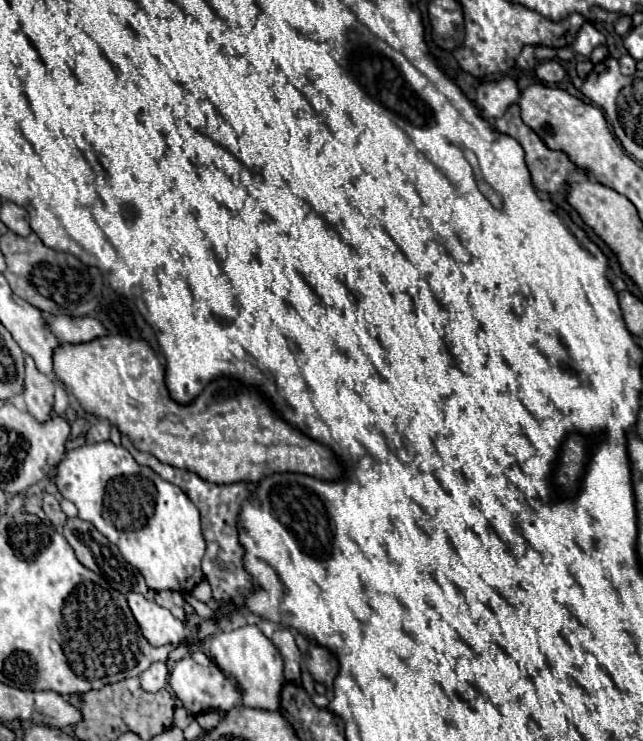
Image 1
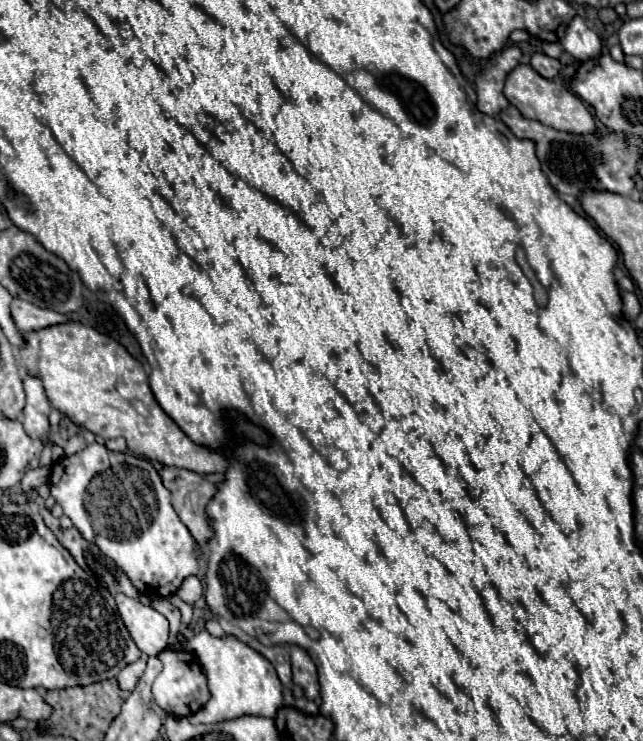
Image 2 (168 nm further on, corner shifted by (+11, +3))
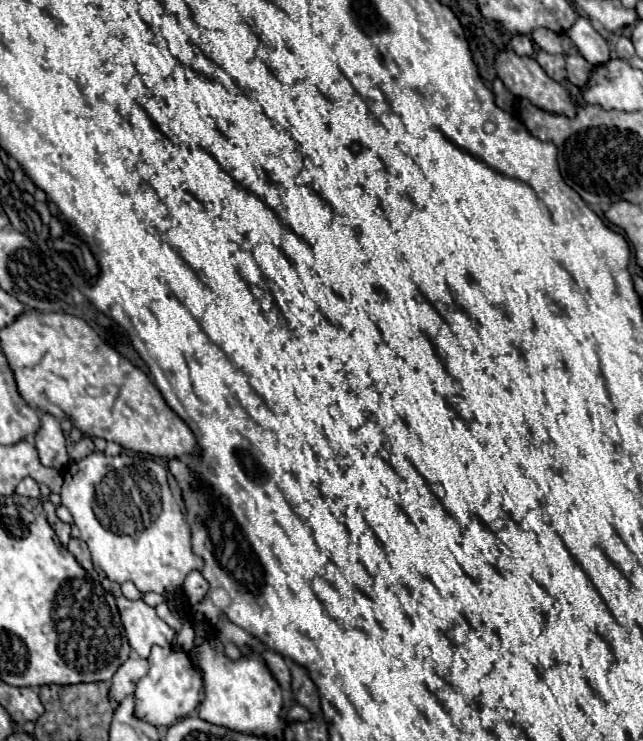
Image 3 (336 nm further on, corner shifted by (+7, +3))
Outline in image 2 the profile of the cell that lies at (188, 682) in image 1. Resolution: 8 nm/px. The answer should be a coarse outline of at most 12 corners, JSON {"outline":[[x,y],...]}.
{"outline":[[184,649],[158,653],[152,699],[188,717],[208,699],[206,677]]}

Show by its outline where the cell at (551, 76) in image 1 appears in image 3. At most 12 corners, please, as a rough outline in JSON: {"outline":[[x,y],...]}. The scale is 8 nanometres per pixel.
{"outline":[[538,51],[536,61],[554,81],[566,77],[564,55]]}

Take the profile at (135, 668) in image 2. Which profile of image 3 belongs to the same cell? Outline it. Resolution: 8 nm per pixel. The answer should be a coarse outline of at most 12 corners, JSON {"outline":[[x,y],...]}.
{"outline":[[130,657],[112,677],[118,703],[148,673],[148,659]]}

